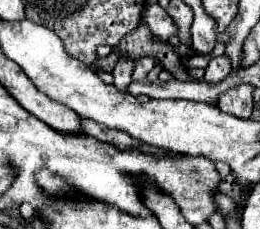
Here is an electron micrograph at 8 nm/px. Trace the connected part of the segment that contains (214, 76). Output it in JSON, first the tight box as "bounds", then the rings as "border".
{"bounds":[206,56,232,82],"border":[[[214,56],[206,68],[206,82],[220,82],[232,72],[232,60],[228,56]]]}

